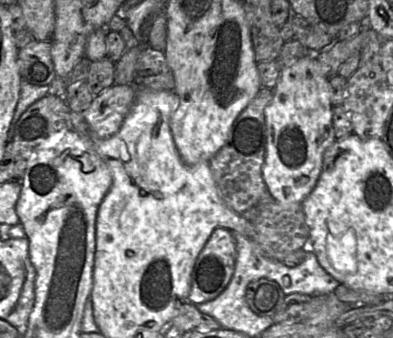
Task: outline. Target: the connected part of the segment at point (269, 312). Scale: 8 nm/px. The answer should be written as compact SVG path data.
M259 279L248 284L245 299L258 316L272 317L280 309L285 294L273 280Z

